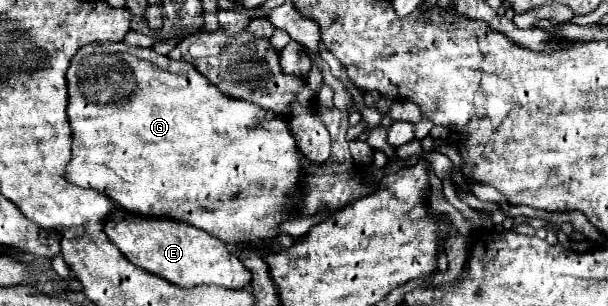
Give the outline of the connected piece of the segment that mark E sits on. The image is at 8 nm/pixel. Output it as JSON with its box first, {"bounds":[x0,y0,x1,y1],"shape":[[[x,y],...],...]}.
{"bounds":[106,206,252,290],"shape":[[[115,206],[106,222],[108,238],[120,248],[120,252],[138,268],[148,270],[180,288],[194,288],[200,284],[216,284],[222,288],[240,290],[252,280],[252,274],[244,268],[240,258],[224,246],[212,234],[186,222],[172,222],[166,218],[146,218],[134,215]]]}

